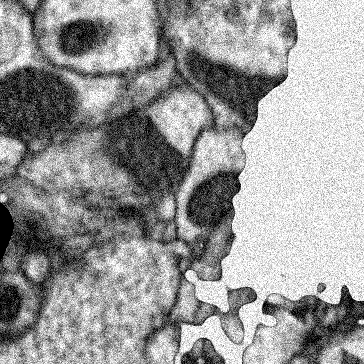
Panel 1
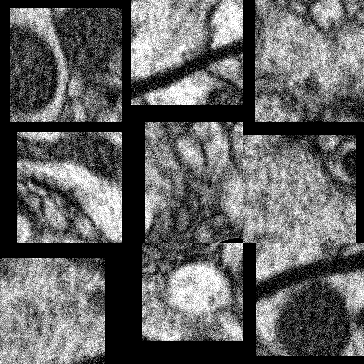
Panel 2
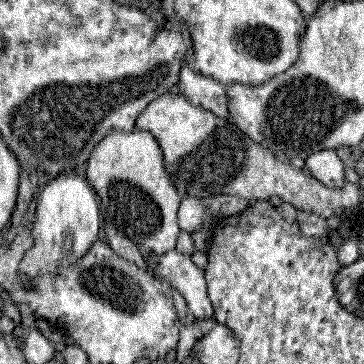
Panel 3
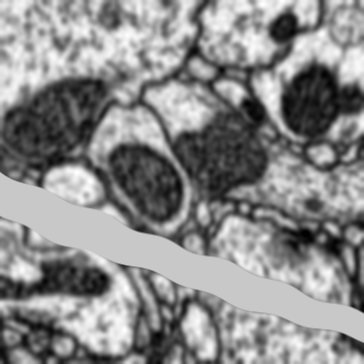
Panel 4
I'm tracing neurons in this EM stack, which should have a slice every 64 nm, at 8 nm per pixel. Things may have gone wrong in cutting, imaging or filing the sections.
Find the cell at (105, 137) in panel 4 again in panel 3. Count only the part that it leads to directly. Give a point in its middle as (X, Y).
(128, 170)

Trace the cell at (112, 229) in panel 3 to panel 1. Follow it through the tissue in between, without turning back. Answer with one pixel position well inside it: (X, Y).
(221, 235)

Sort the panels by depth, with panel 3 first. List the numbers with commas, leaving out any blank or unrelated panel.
3, 1, 2, 4

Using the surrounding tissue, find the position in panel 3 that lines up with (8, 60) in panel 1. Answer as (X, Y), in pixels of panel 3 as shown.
(327, 67)

